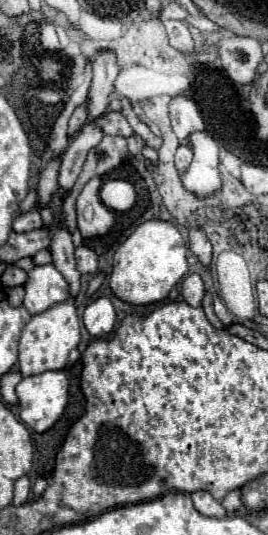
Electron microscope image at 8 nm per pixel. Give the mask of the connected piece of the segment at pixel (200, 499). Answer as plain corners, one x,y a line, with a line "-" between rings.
193,492
191,494
195,508
203,514
203,516
213,516
213,518
223,518
227,516
225,508
221,506
221,502
217,502
209,492

